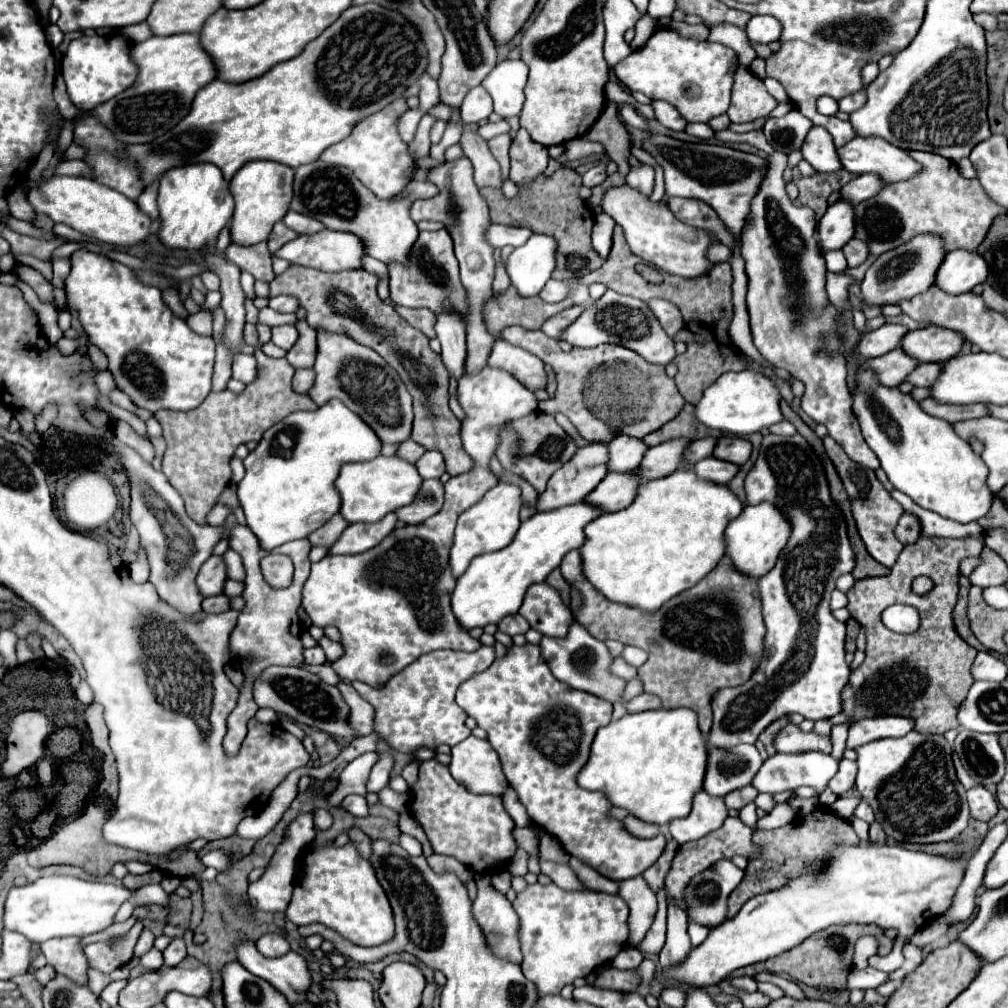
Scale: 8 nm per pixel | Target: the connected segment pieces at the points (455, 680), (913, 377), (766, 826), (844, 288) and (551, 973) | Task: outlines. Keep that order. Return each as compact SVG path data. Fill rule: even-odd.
M480 646L470 654L436 650L394 674L384 688L372 688L364 682L352 682L352 686L368 704L374 706L374 732L380 734L390 748L412 754L418 748L434 750L440 744L456 746L470 736L470 730L464 724L466 712L454 702L454 694L462 682L472 678L476 672L486 670L494 658L492 646Z
M918 364L916 370L912 370L912 374L908 374L908 384L912 386L930 386L936 380L936 372L938 372L938 364Z
M776 804L772 808L772 812L764 818L760 818L754 826L754 830L772 830L772 828L780 828L786 826L788 822L792 822L796 818L796 814L792 812L792 808L788 804Z
M826 274L826 292L828 298L838 306L838 310L848 304L848 286L854 282L854 278L844 276L844 274Z
M532 884L526 886L524 892L516 896L512 902L518 918L520 918L520 942L522 942L522 972L528 980L532 980L538 986L538 994L560 994L562 986L572 984L580 976L588 976L590 972L598 970L600 966L608 964L624 946L628 940L628 904L620 896L604 894L604 892L566 892L558 888L556 884Z

